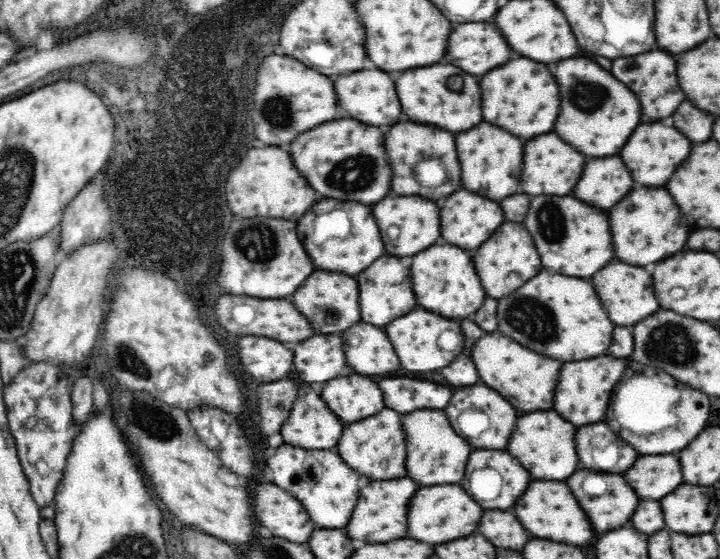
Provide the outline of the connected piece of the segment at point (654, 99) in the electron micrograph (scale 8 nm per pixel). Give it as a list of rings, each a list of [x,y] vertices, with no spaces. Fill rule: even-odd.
[[[646,52],[646,54],[638,54],[638,56],[628,56],[628,58],[616,58],[610,70],[612,70],[614,78],[618,78],[622,84],[626,84],[626,86],[630,86],[630,90],[634,90],[634,94],[638,96],[638,100],[642,104],[642,114],[652,120],[672,116],[674,110],[684,100],[684,94],[676,80],[676,60],[674,60],[674,56],[670,56],[666,52]]]

